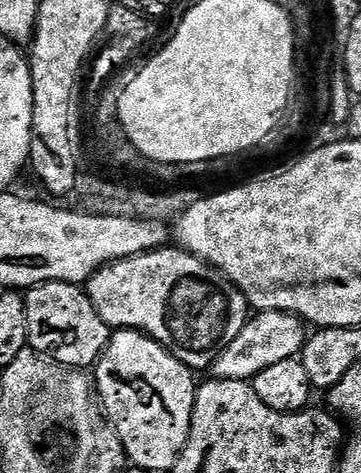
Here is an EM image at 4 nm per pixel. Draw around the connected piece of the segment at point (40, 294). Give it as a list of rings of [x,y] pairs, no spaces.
[[[50,281],[44,285],[32,285],[26,290],[25,300],[27,303],[27,344],[30,348],[44,353],[46,357],[52,357],[57,363],[68,365],[70,369],[86,370],[90,370],[107,350],[113,330],[105,323],[105,319],[101,319],[101,315],[87,298],[86,288],[70,285],[64,281]]]

